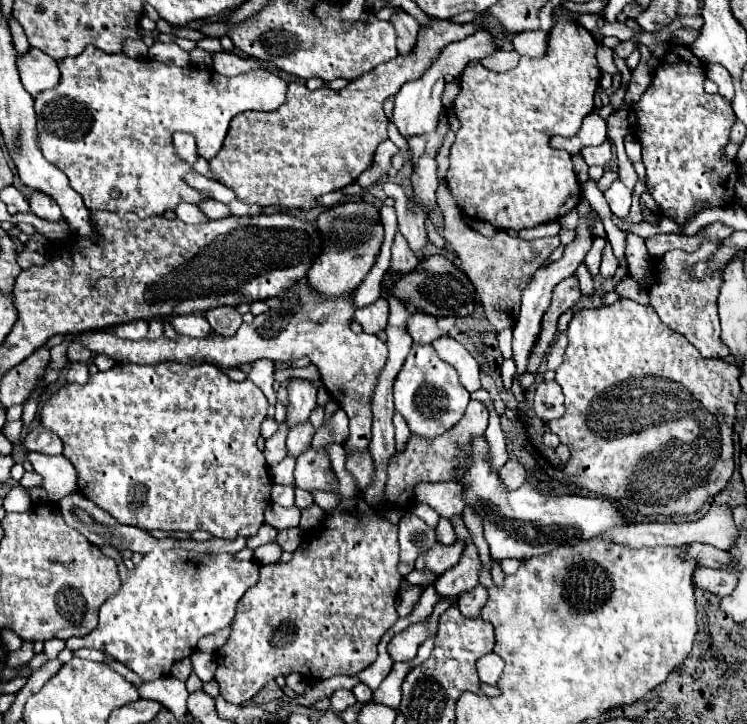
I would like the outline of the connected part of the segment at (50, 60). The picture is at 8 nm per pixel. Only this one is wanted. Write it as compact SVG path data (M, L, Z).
M30 49L16 63L18 63L18 71L20 71L20 79L24 83L24 89L32 97L36 97L36 93L40 93L40 91L54 89L60 83L58 61L54 57L42 53L40 49Z

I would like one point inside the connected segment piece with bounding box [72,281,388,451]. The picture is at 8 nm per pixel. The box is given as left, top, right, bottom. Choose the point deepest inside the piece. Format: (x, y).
(350, 364)

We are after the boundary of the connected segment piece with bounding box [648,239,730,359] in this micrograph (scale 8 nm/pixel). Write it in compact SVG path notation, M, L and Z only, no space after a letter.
M704 239L700 247L694 253L686 253L682 249L672 249L664 253L664 263L656 265L656 271L652 275L652 289L648 289L650 305L658 313L658 317L672 327L674 331L680 331L682 335L692 341L692 345L702 353L706 359L724 359L730 355L728 345L720 339L720 321L718 321L718 295L722 287L722 271L714 271L706 279L696 279L694 271L688 269L700 261L710 261L710 257L720 249L720 243L712 239Z

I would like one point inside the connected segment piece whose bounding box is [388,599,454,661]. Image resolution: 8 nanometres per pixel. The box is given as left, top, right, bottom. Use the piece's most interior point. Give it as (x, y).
(403, 647)

